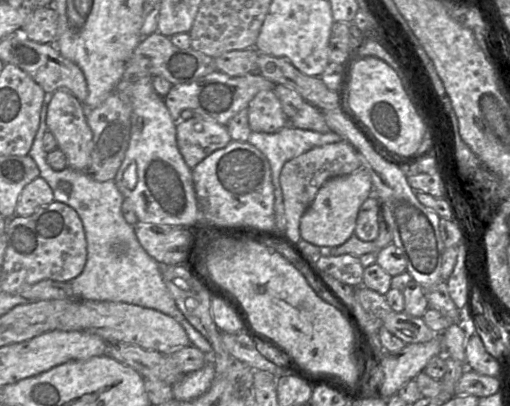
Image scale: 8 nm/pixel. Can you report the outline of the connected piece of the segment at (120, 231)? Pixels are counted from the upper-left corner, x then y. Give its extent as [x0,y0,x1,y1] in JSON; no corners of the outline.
[28,93,214,357]

